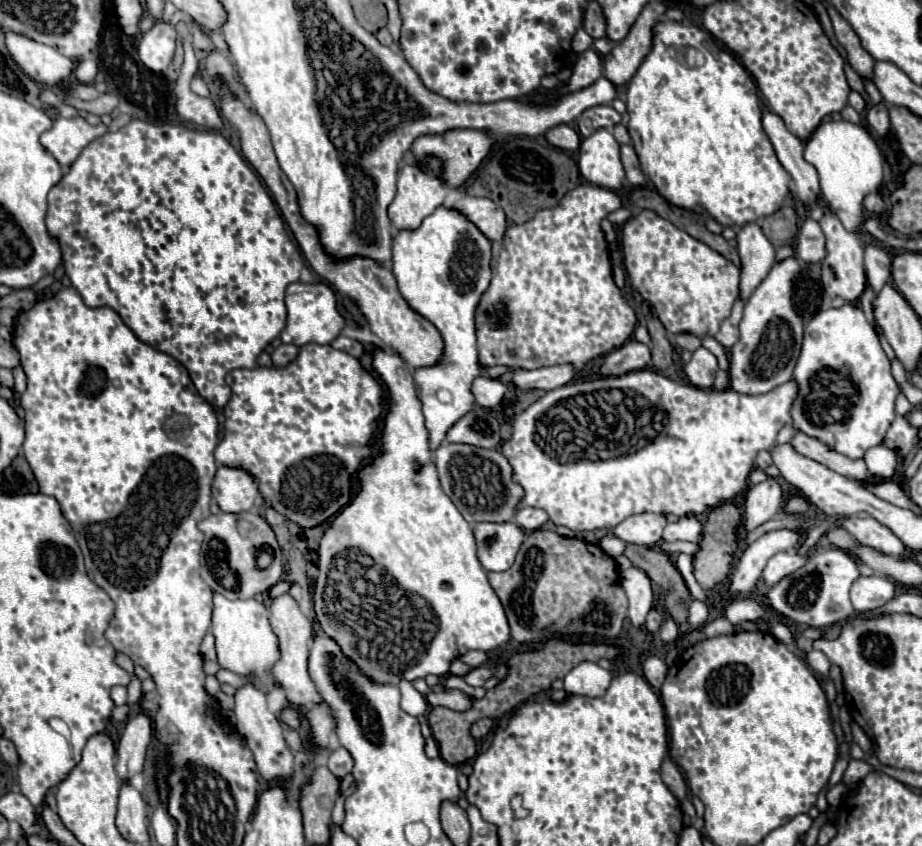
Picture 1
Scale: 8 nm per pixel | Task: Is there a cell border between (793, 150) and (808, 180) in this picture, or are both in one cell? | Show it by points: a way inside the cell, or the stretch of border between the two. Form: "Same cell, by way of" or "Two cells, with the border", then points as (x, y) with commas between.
Same cell, by way of (801, 165)

